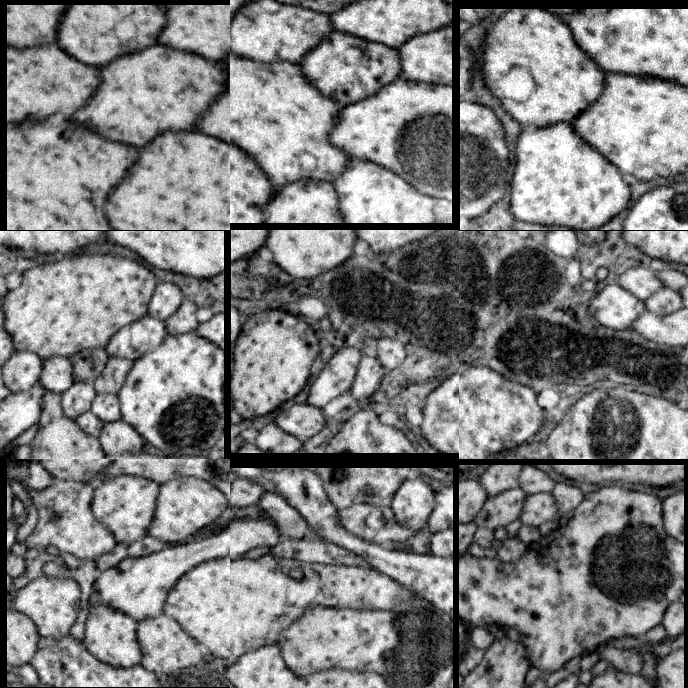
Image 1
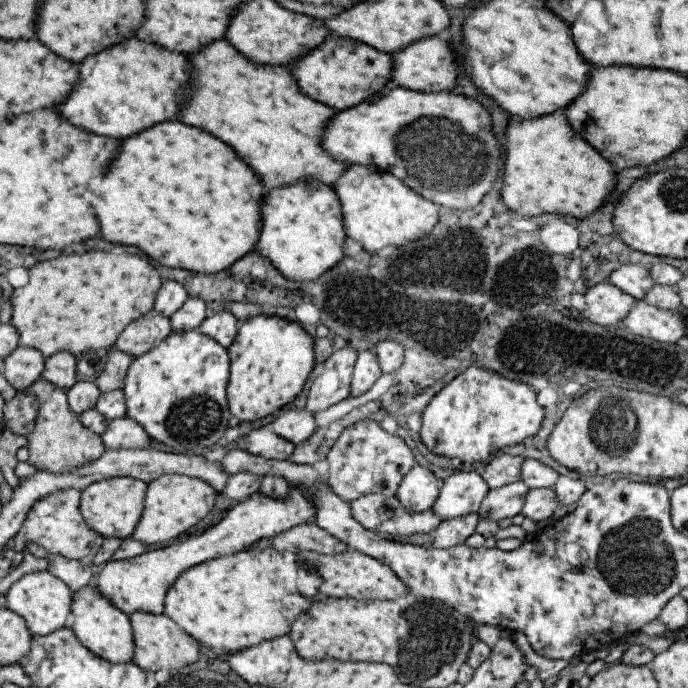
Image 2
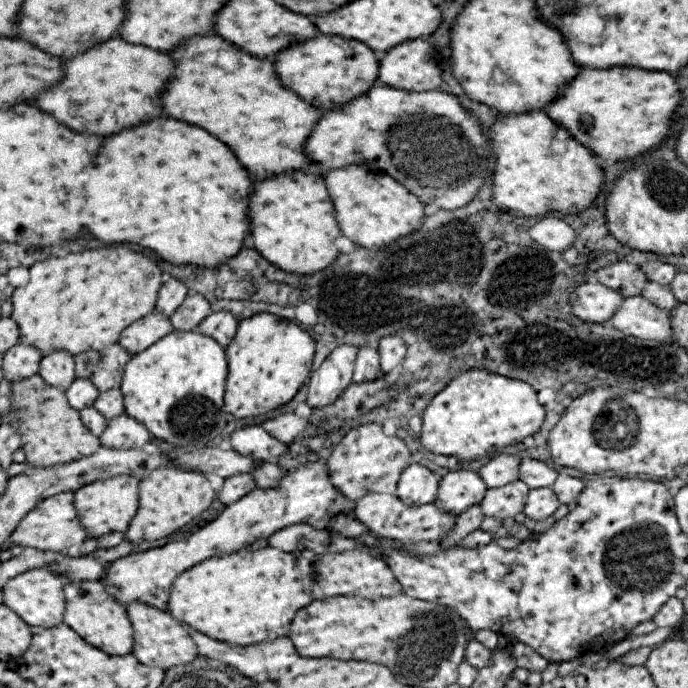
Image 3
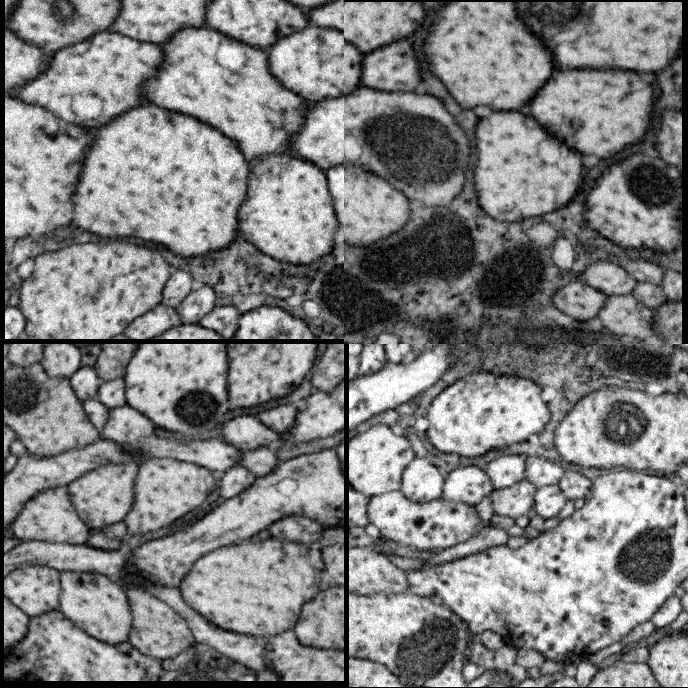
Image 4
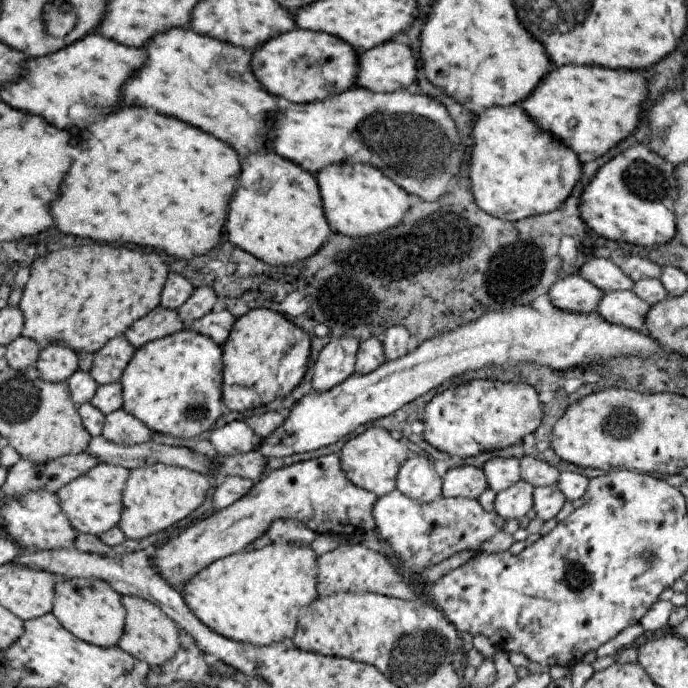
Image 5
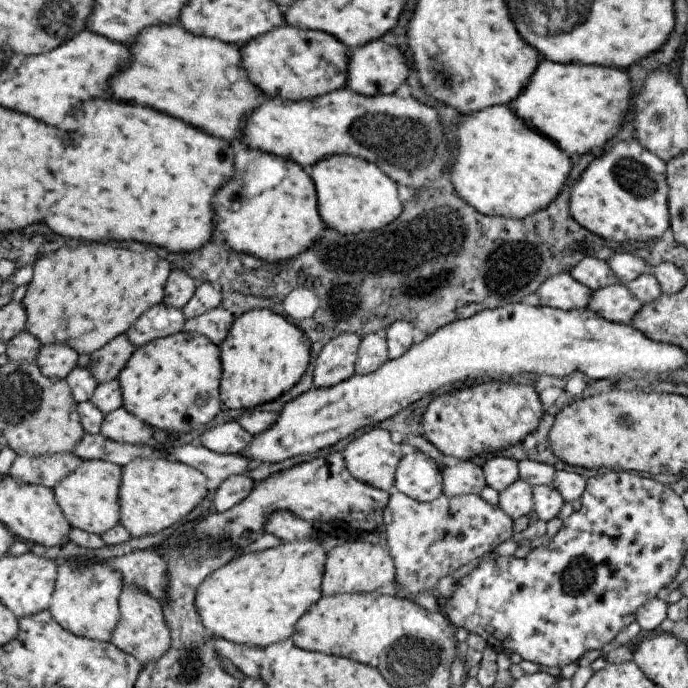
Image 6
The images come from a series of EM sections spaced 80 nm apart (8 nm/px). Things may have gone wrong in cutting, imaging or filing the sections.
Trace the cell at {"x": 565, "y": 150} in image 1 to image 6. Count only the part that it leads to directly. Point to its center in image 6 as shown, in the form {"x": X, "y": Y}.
{"x": 502, "y": 169}

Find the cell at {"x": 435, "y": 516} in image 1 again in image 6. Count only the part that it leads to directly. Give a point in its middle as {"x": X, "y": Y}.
{"x": 467, "y": 479}

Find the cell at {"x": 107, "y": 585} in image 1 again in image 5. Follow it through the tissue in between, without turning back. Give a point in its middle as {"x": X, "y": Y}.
{"x": 315, "y": 493}

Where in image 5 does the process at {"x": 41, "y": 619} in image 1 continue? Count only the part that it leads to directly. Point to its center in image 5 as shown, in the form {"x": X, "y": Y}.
{"x": 25, "y": 592}

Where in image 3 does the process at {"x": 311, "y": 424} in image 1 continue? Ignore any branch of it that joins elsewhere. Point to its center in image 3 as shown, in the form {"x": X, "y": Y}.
{"x": 287, "y": 427}

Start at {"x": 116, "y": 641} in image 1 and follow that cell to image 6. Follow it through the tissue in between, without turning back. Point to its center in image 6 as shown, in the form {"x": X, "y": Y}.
{"x": 85, "y": 598}

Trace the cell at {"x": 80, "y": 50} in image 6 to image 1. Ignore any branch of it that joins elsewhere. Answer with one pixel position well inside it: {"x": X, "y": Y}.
{"x": 161, "y": 89}

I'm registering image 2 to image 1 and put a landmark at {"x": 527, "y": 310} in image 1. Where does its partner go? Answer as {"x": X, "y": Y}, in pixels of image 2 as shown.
{"x": 528, "y": 309}

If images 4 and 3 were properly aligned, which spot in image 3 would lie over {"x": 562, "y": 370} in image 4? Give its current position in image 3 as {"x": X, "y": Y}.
{"x": 557, "y": 371}

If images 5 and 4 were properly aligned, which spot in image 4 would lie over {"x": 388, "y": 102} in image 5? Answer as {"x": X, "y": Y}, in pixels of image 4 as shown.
{"x": 382, "y": 103}

